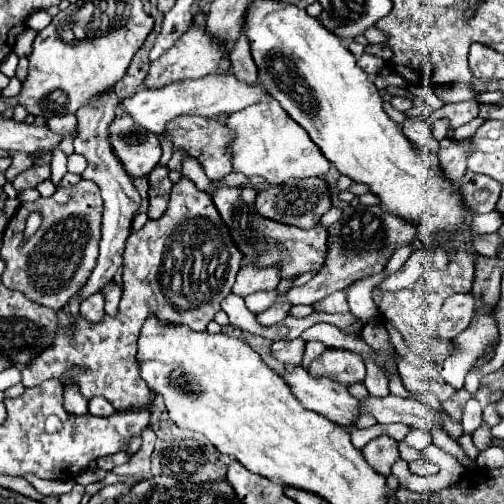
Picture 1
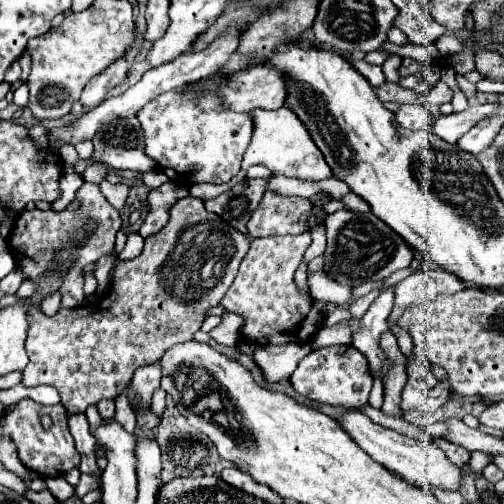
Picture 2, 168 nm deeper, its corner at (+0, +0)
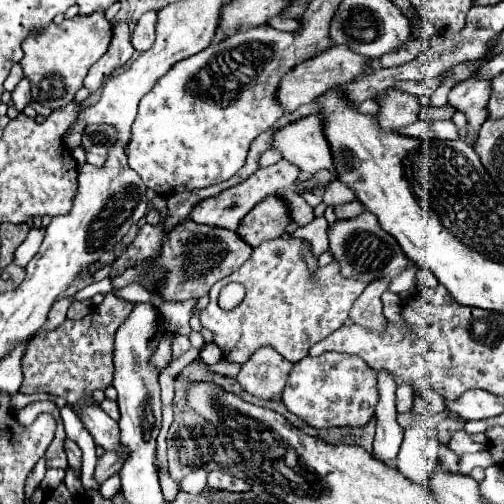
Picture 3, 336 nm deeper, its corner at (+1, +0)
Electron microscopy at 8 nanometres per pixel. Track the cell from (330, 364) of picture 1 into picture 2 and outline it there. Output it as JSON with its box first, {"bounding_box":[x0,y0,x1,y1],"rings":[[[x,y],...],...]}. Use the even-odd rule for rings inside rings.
{"bounding_box":[291,346,373,408],"rings":[[[329,346],[313,350],[309,356],[305,356],[297,370],[291,374],[293,388],[307,396],[309,400],[325,402],[331,406],[343,406],[343,408],[359,408],[367,402],[373,378],[369,374],[367,358],[353,346]]]}

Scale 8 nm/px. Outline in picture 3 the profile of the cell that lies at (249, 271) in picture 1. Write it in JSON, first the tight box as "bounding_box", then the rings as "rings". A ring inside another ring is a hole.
{"bounding_box":[200,236,366,364],"rings":[[[282,236],[268,240],[254,248],[250,260],[234,274],[212,286],[210,304],[200,314],[200,322],[214,334],[214,344],[222,350],[222,360],[244,364],[260,346],[272,346],[286,360],[296,364],[308,356],[308,350],[316,342],[324,340],[344,324],[352,304],[364,292],[366,284],[344,278],[338,262],[310,272],[300,252],[300,238]],[[274,250],[280,250],[280,256]],[[230,282],[242,284],[246,296],[236,310],[226,312],[218,306],[218,294]]]}

